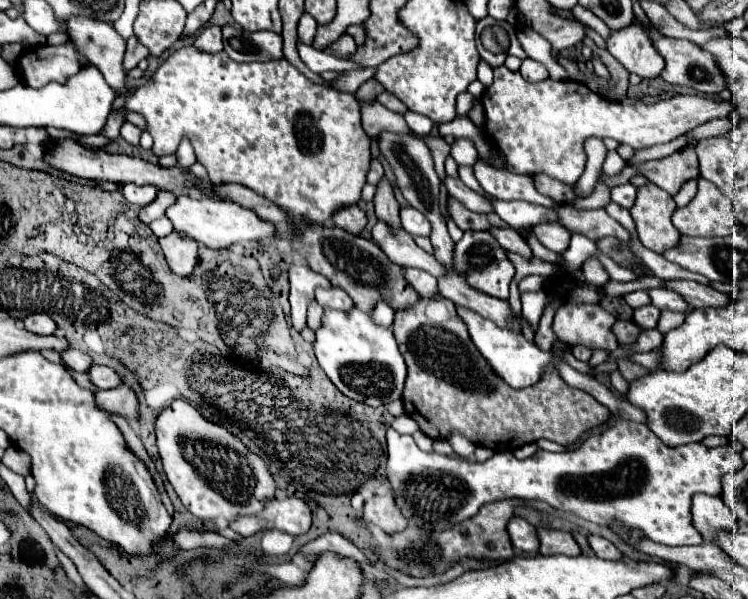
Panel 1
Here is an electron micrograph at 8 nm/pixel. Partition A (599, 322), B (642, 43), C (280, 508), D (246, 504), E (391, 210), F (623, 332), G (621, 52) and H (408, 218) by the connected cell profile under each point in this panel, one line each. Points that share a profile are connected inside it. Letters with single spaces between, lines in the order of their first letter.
A
B G
C
D
E
F
H

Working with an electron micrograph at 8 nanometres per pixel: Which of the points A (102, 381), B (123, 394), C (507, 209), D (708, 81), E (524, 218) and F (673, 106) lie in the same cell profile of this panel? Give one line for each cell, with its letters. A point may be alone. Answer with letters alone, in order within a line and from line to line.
A
B
C E
D
F

